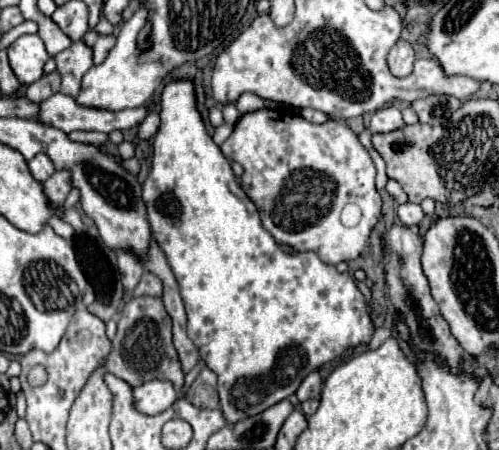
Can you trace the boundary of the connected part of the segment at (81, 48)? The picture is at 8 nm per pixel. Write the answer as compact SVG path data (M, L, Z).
M78 41L72 43L68 49L64 49L62 53L58 53L54 59L58 65L58 73L62 77L60 91L70 97L76 97L84 73L94 65L92 47L88 47L84 41Z

